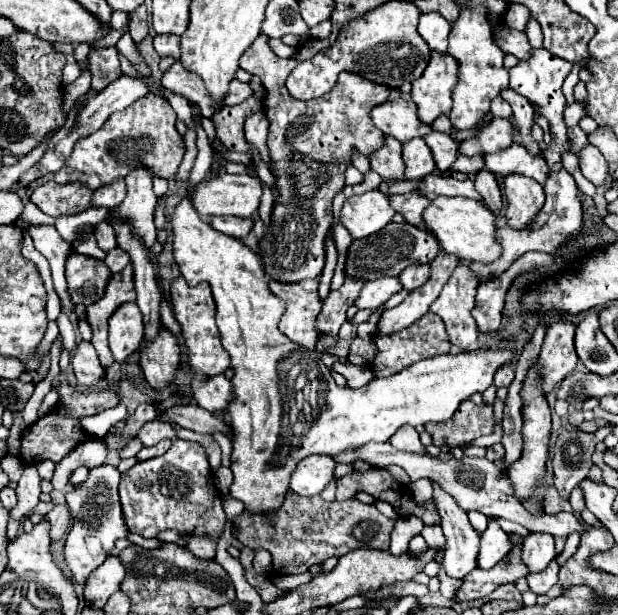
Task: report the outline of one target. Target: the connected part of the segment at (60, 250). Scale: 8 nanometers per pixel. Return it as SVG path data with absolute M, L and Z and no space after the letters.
M31 226L29 234L35 242L35 248L47 258L51 272L53 272L53 282L59 298L63 300L63 306L73 312L73 304L69 302L69 294L65 294L65 262L69 254L73 252L73 246L65 242L59 232L53 226Z

